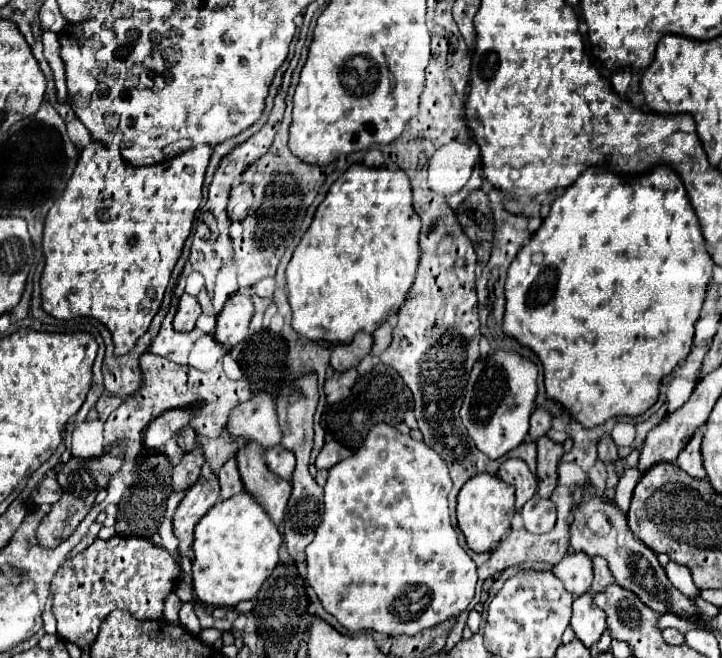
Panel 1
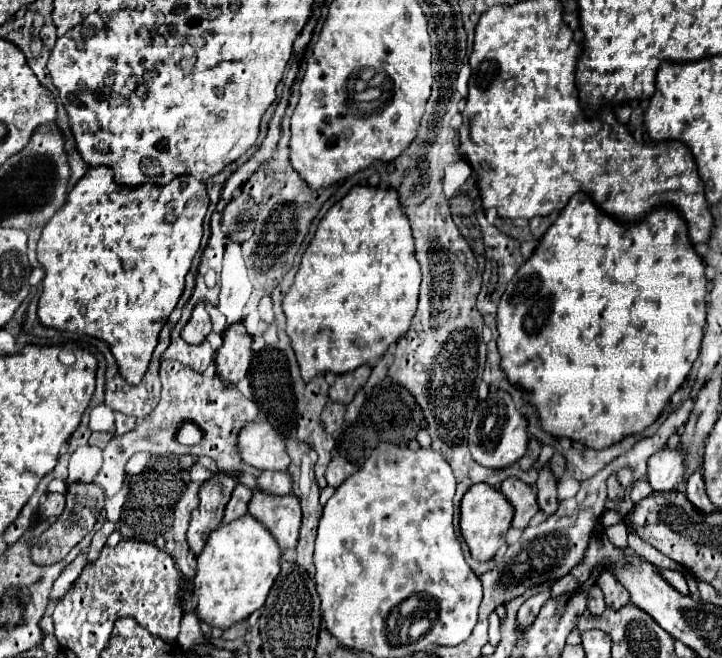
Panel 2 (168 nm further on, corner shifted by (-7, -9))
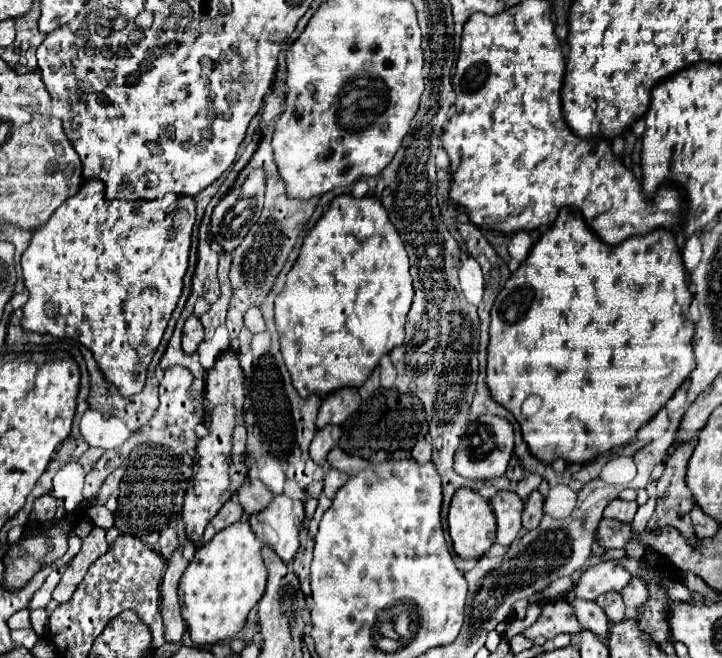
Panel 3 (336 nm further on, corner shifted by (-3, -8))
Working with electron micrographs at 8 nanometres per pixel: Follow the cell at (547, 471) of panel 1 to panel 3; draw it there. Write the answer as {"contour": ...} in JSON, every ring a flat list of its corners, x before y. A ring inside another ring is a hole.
{"contour":[[534,490,530,494,530,498,526,500,526,508,524,508,524,514,522,514,522,524,524,524,524,530,532,530,540,524,544,516,544,496]]}

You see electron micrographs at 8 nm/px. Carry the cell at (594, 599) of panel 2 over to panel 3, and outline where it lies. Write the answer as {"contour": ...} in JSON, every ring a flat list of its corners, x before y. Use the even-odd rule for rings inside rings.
{"contour":[[576,598,574,602,574,608,576,608,576,616,582,624,582,628,598,634,600,638,606,640,606,632,608,632,608,618,606,614,602,612,602,608,598,608,596,602,588,602,588,600,580,600]]}

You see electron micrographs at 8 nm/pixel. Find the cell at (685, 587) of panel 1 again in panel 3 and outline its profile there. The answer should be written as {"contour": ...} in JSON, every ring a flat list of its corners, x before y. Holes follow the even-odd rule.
{"contour":[[632,578,620,594,628,608,640,608,646,602,646,584,642,584,642,580,638,578]]}

